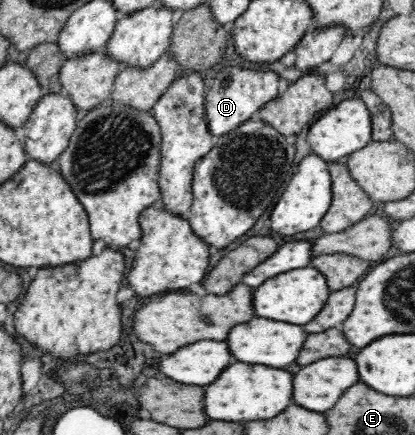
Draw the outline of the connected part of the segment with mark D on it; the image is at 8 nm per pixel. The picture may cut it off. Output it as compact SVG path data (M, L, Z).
M228 65L223 68L221 73L213 78L212 89L209 90L204 103L209 133L218 139L247 122L255 112L260 111L270 100L278 96L279 79L277 74L270 72L267 67L245 70Z

